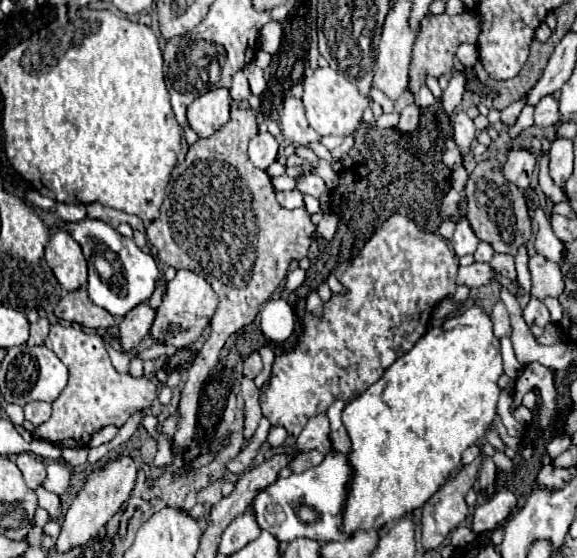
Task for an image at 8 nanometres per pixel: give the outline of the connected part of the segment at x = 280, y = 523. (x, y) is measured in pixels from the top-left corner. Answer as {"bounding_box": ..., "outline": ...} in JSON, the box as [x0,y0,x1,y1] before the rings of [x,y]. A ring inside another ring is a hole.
{"bounding_box":[253,452,349,542],"outline":[[[329,452],[319,466],[313,466],[301,474],[291,474],[289,478],[279,478],[265,490],[261,490],[253,502],[253,510],[257,514],[257,522],[263,530],[271,532],[279,542],[293,542],[297,538],[311,538],[317,542],[333,542],[345,540],[347,534],[341,530],[345,496],[349,492],[349,456],[341,452]],[[299,506],[311,506],[319,512],[317,522],[305,524],[299,520]]]}

